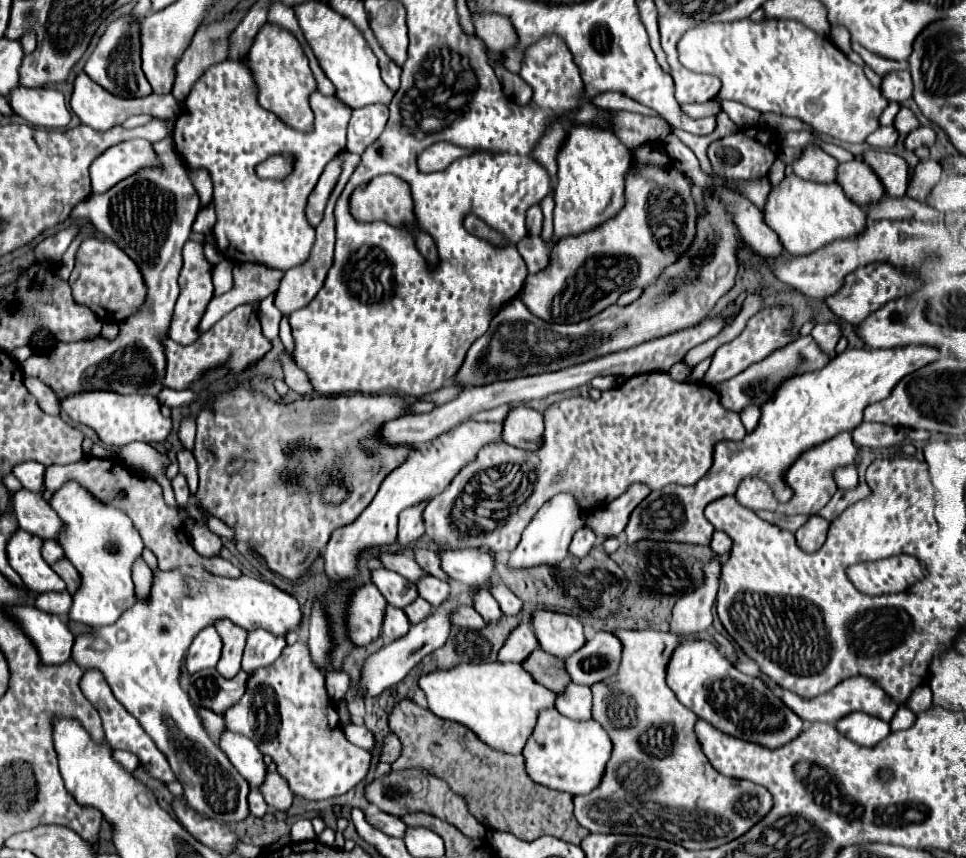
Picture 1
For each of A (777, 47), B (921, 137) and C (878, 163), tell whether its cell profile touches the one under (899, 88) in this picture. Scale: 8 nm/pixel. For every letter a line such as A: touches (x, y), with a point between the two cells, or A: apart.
A: touches (884, 95)
B: apart
C: apart

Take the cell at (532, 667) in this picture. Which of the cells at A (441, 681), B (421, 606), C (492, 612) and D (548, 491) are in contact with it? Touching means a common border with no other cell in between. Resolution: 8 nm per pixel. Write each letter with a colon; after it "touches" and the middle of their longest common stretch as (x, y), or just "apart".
A: touches (536, 681)
B: apart
C: apart
D: apart

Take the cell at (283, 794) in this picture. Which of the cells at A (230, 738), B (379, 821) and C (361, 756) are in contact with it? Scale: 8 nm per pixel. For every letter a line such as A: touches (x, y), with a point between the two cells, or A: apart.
A: touches (263, 779)
B: apart
C: touches (287, 782)

